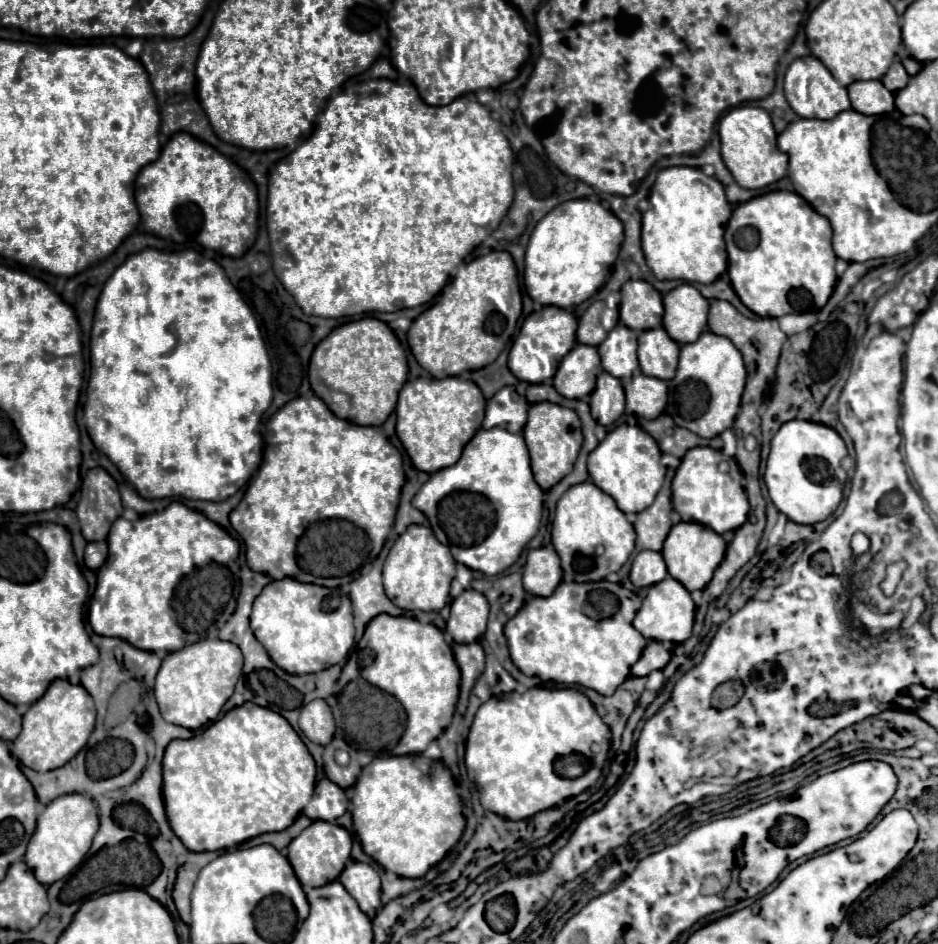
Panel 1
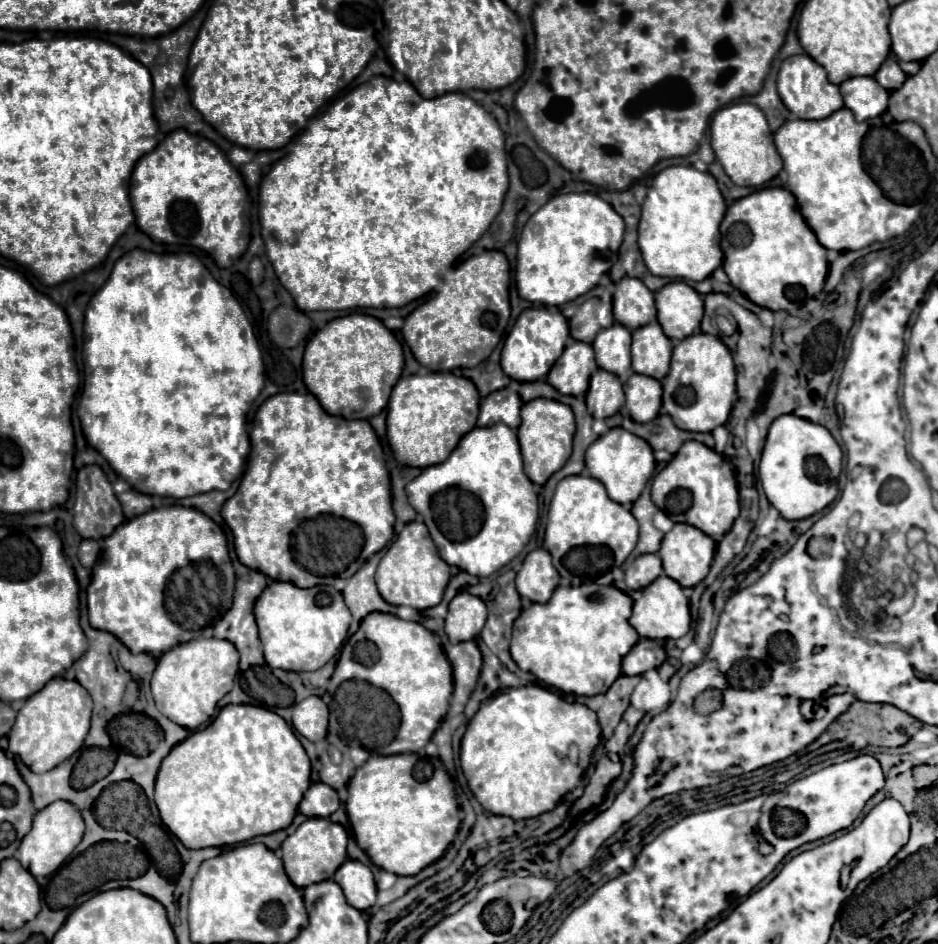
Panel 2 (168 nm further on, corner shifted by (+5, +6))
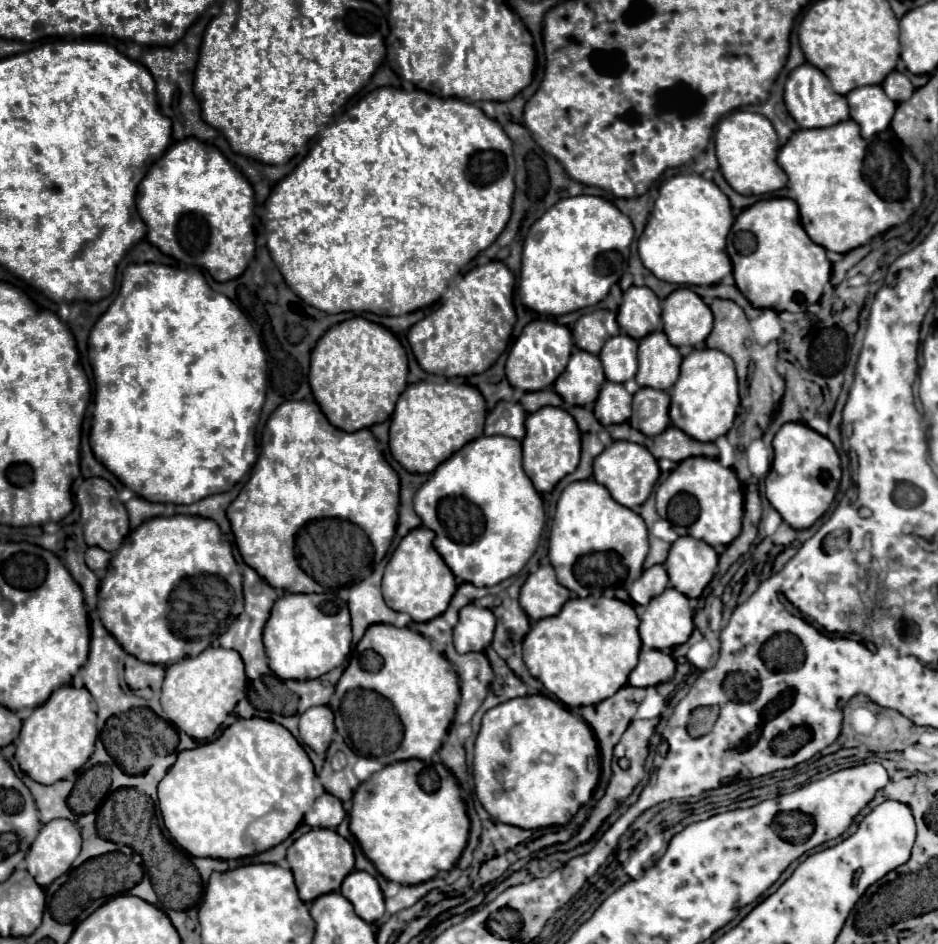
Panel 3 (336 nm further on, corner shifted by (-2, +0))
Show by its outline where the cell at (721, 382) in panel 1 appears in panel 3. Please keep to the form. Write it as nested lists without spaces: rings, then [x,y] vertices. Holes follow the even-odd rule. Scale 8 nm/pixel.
[[[694,348],[688,356],[684,356],[680,366],[680,378],[670,390],[670,396],[670,420],[676,428],[686,430],[690,438],[698,438],[700,442],[714,442],[716,438],[728,434],[740,406],[738,378],[732,358],[720,350]]]

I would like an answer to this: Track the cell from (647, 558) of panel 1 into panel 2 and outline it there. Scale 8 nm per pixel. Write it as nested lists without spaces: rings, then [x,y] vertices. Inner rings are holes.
[[[643,554],[625,572],[627,590],[641,590],[663,574],[661,558],[657,554]]]

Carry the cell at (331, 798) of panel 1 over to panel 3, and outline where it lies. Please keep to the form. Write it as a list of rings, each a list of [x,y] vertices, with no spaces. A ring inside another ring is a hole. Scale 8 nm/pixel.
[[[324,792],[316,802],[314,802],[314,808],[304,816],[304,822],[312,828],[330,828],[330,830],[336,830],[336,826],[344,820],[346,812],[342,808],[342,802]]]

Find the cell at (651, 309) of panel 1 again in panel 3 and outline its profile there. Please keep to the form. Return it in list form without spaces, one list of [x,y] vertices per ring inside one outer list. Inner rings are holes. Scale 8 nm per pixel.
[[[630,286],[624,292],[624,300],[618,310],[618,324],[628,336],[636,340],[654,330],[662,330],[658,296],[650,288]]]

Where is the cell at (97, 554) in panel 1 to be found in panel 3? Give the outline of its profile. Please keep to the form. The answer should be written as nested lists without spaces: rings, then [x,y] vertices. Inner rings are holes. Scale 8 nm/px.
[[[88,548],[86,550],[86,564],[90,566],[90,570],[94,572],[102,572],[106,566],[108,566],[108,560],[110,560],[110,552],[102,550],[102,548]]]

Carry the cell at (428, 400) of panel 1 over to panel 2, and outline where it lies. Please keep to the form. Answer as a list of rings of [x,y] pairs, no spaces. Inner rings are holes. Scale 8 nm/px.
[[[451,372],[403,376],[387,406],[387,442],[393,456],[407,466],[427,468],[441,464],[453,452],[461,436],[475,428],[479,416],[479,392],[475,384]]]

